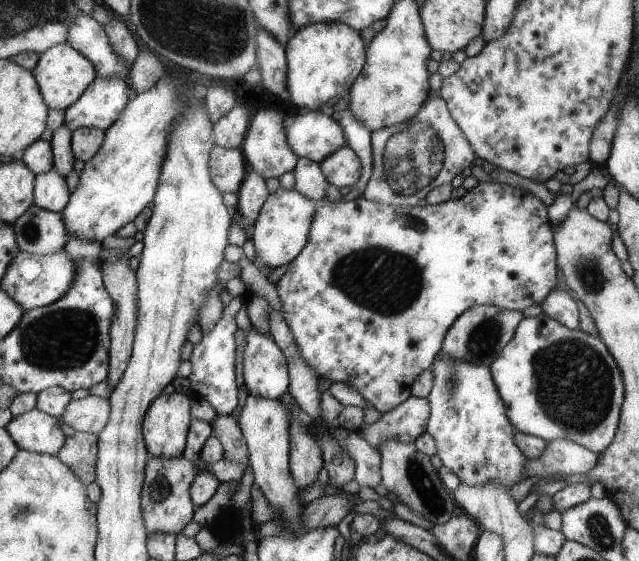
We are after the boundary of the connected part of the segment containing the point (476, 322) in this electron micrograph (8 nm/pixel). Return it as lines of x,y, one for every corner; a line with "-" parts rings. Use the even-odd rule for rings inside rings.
474,305
464,311
449,327
449,331
446,331
440,357
489,367
501,353
501,349
512,339
516,326
522,318
524,316
520,311
502,309
492,305

